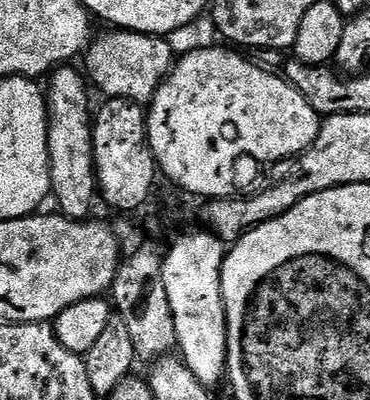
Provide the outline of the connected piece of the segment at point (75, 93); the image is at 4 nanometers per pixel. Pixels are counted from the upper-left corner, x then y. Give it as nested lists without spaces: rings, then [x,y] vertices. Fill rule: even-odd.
[[[63,65],[49,76],[50,88],[45,88],[46,136],[50,162],[50,195],[58,202],[57,210],[67,219],[91,218],[90,210],[96,203],[98,178],[94,176],[94,137],[92,134],[92,107],[86,92],[87,80],[74,65]],[[83,79],[83,80],[82,80]]]

